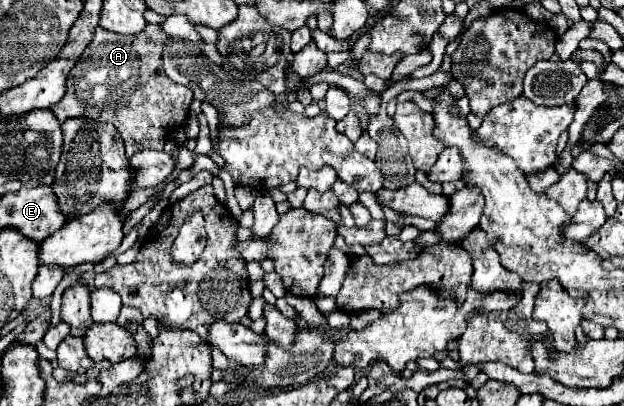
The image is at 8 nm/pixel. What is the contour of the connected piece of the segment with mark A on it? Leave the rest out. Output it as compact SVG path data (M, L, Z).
M148 24L142 34L134 34L134 36L114 34L98 26L94 40L82 52L82 58L78 60L72 74L68 76L66 96L50 110L56 114L60 122L64 122L70 116L90 116L94 120L114 124L126 144L128 158L144 150L164 150L164 140L170 138L176 130L184 130L186 120L190 116L190 104L192 104L192 88L172 82L162 68L164 66L162 46L166 44L166 40L168 36L158 24Z

